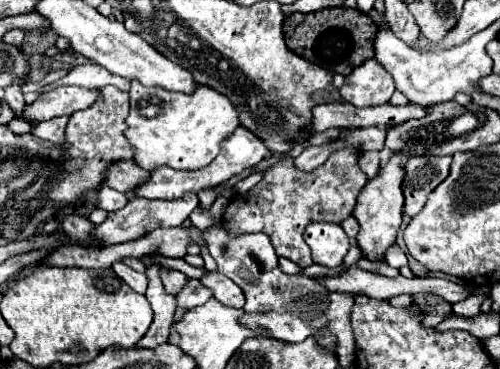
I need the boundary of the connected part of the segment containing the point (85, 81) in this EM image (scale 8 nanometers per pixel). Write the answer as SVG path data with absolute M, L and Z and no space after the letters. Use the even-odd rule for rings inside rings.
M83 62L79 66L75 66L65 78L61 78L59 82L53 82L45 85L41 92L49 92L58 86L81 86L81 88L101 88L101 86L107 86L107 84L113 84L117 86L119 90L129 90L129 80L127 78L121 78L121 76L115 76L111 72L107 72L103 66L99 64L93 64L93 62Z

